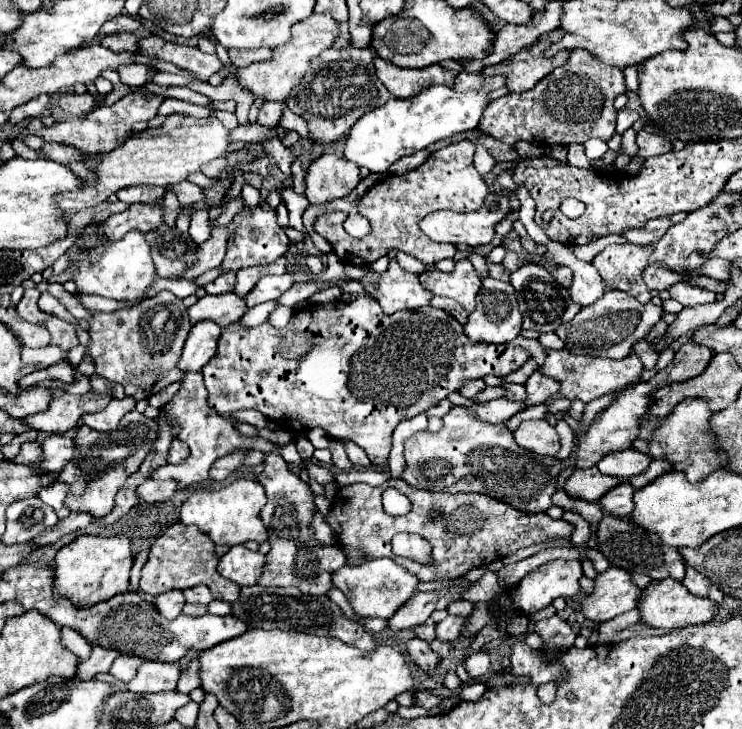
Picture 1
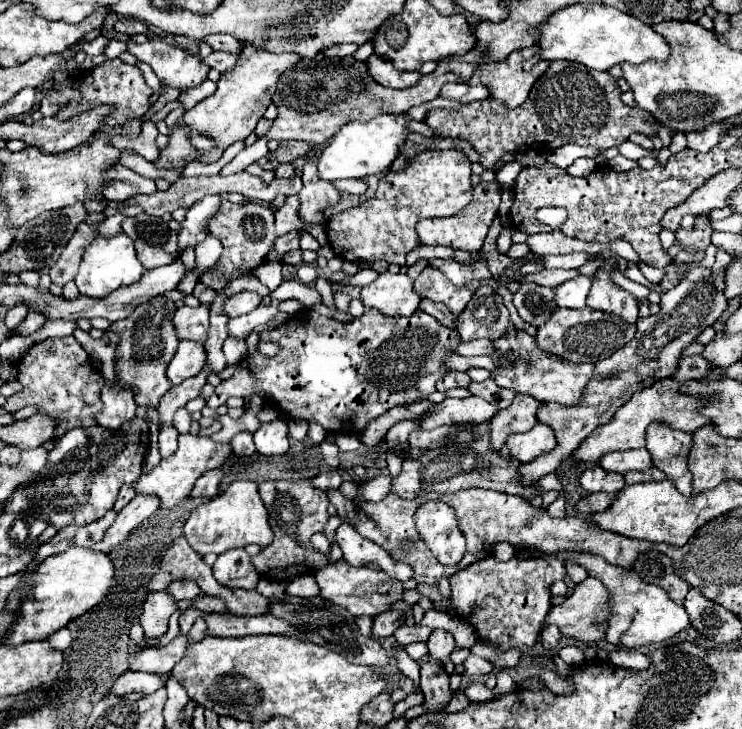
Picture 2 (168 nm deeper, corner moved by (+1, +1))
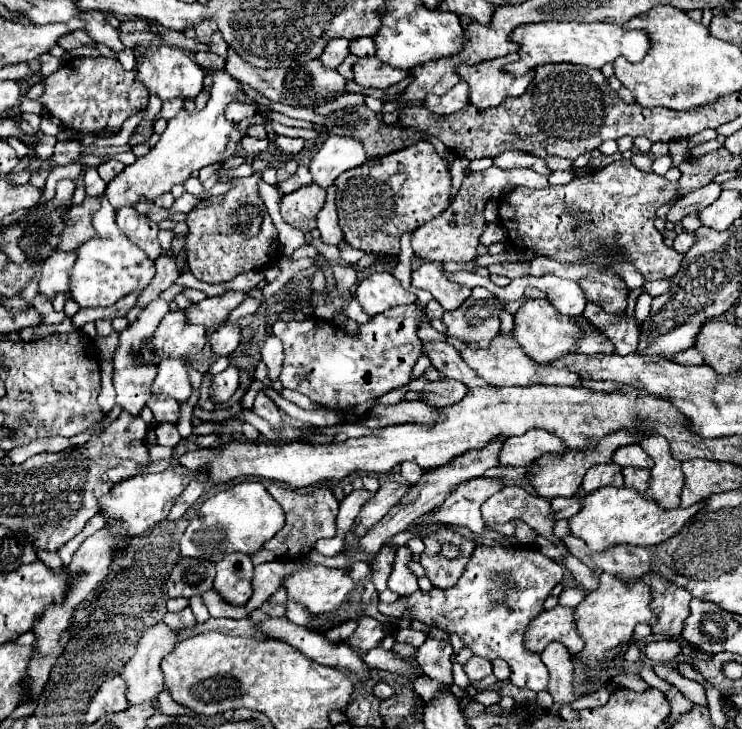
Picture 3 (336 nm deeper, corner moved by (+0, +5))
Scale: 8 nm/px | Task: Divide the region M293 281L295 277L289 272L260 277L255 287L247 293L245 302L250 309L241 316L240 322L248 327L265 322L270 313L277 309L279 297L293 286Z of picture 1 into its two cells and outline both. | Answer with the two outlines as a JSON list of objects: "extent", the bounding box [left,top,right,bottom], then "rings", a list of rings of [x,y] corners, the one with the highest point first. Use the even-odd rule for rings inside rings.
[{"extent":[245,272,295,308],"rings":[[[289,272],[280,275],[263,275],[255,287],[247,293],[245,302],[251,308],[270,300],[279,300],[283,293],[293,286],[295,277]]]},{"extent":[240,300,278,327],"rings":[[[270,300],[259,305],[254,305],[248,312],[245,312],[241,316],[240,322],[243,323],[243,325],[248,325],[248,327],[261,325],[277,307],[278,300]]]}]

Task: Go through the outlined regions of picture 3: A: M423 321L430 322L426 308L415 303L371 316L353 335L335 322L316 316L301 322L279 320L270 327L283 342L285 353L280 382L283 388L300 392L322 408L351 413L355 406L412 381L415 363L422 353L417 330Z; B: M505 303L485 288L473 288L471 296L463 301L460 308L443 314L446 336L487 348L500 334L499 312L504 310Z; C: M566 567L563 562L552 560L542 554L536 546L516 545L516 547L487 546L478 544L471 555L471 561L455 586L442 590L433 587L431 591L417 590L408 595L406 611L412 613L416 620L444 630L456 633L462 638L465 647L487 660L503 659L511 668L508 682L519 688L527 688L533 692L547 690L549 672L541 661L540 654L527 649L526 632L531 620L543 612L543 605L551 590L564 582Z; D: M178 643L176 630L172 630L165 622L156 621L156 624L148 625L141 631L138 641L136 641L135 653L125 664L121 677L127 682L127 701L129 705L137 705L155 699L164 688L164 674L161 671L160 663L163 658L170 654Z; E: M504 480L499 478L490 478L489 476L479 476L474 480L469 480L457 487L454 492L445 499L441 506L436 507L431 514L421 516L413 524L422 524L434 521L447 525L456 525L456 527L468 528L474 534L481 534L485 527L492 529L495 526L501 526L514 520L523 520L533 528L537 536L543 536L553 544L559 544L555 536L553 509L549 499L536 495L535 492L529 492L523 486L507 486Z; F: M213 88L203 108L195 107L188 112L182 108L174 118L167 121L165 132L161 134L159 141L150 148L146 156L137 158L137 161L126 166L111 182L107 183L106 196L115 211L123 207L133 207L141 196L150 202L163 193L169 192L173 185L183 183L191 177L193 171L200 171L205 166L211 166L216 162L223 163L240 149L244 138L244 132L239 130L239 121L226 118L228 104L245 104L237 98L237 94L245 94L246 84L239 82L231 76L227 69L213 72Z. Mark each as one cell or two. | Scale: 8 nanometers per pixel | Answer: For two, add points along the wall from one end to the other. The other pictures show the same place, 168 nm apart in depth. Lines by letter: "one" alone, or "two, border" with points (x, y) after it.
A: one
B: one
C: one
D: one
E: two, border (505, 487), (496, 491), (480, 506), (481, 520), (486, 526)
F: one

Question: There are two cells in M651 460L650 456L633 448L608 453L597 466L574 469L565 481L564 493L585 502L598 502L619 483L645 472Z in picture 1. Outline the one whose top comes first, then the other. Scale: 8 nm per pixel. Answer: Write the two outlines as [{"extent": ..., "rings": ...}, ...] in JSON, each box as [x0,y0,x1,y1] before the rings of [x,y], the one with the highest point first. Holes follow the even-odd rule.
[{"extent":[596,448,652,481],"rings":[[[630,448],[616,453],[608,453],[596,466],[602,475],[620,477],[622,481],[645,472],[652,458],[639,450]]]},{"extent":[564,466,622,502],"rings":[[[596,466],[591,468],[574,469],[573,474],[567,477],[564,493],[575,499],[585,502],[598,502],[599,499],[622,483],[620,477],[602,475]]]}]

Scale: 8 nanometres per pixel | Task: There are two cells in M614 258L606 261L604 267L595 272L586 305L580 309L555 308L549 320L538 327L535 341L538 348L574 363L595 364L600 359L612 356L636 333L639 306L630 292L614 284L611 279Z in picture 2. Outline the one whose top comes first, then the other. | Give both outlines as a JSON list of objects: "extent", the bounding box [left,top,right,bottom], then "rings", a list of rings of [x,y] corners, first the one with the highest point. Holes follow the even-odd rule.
[{"extent":[586,258,639,325],"rings":[[[614,258],[608,259],[605,266],[595,272],[586,305],[593,310],[606,312],[635,325],[639,313],[637,299],[610,280],[612,263],[614,263]]]},{"extent":[535,306,636,364],"rings":[[[588,306],[580,309],[555,308],[549,320],[538,327],[535,341],[538,348],[574,363],[595,364],[600,359],[612,356],[630,340],[634,339],[636,326],[617,316],[611,316]]]}]

